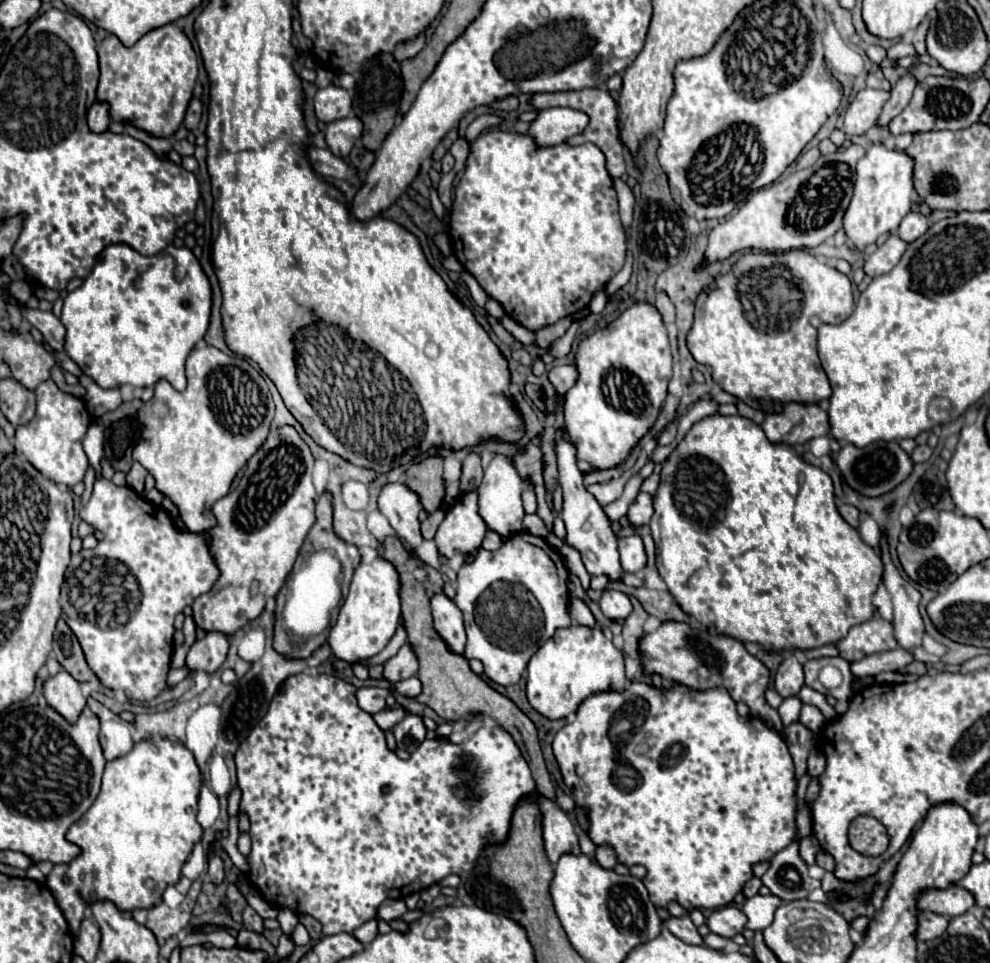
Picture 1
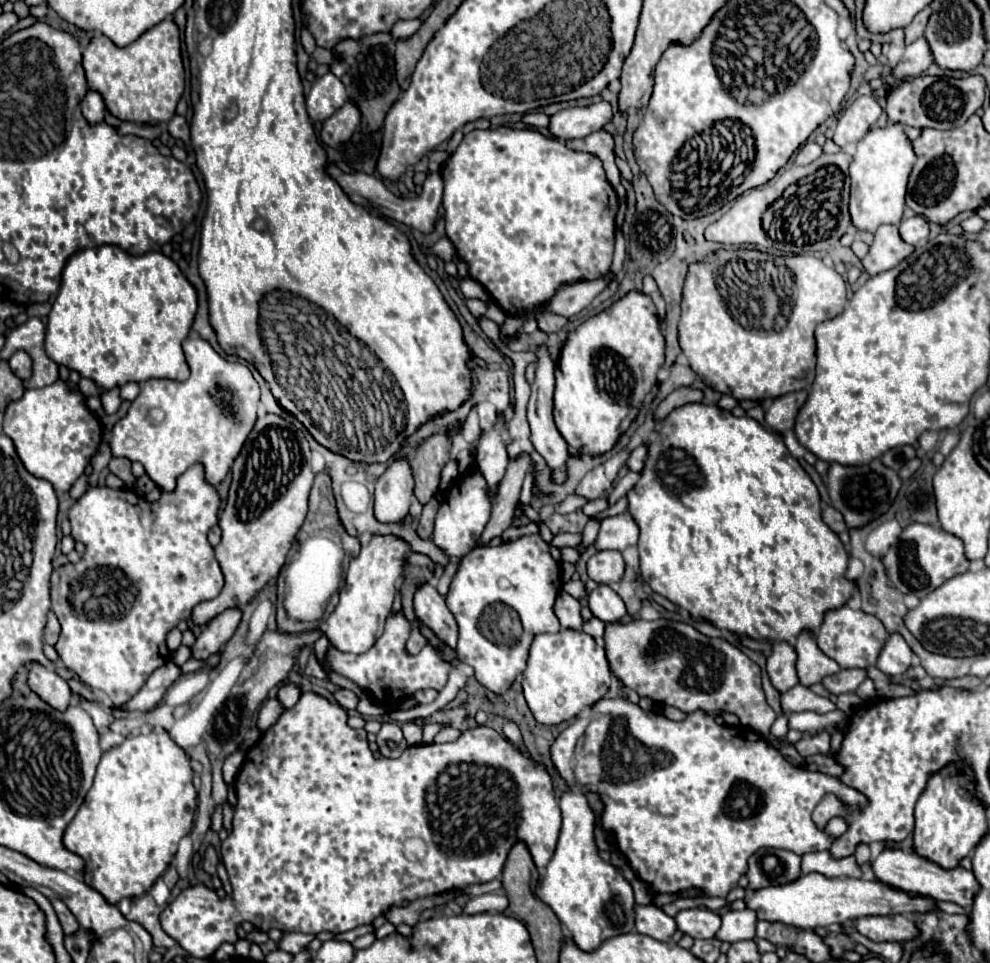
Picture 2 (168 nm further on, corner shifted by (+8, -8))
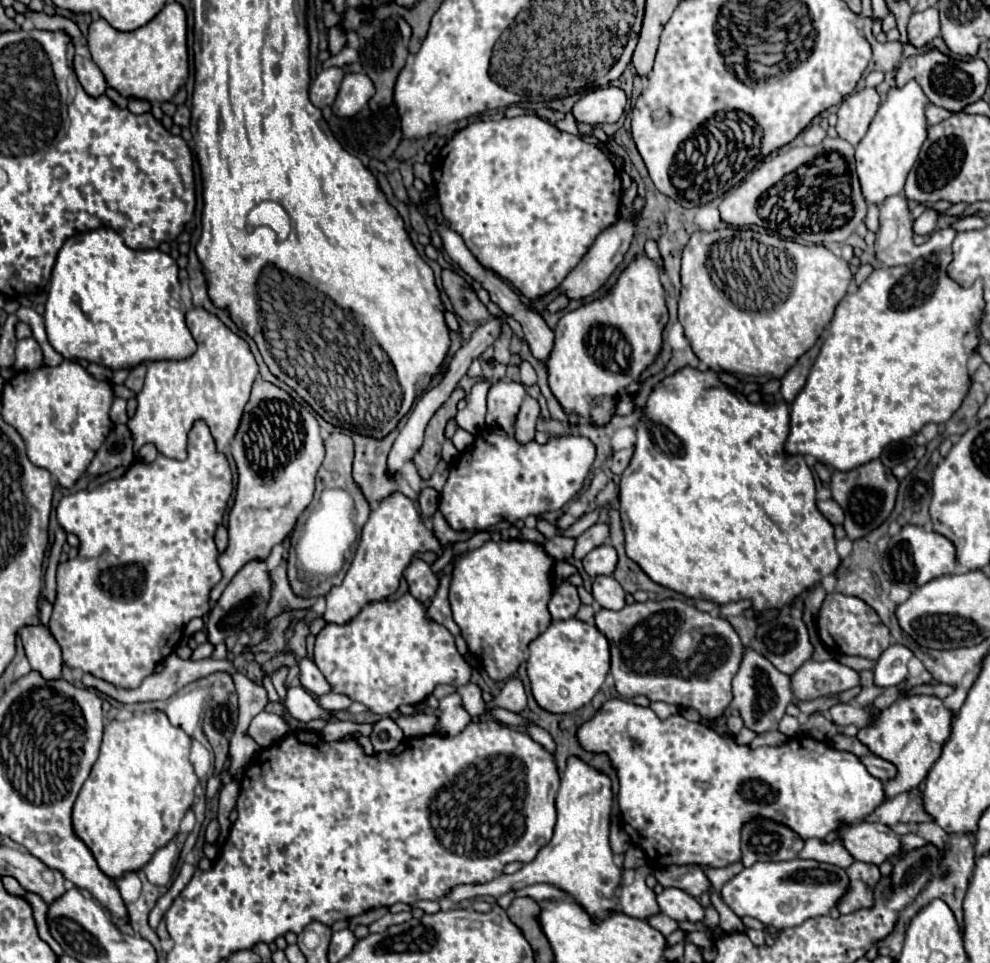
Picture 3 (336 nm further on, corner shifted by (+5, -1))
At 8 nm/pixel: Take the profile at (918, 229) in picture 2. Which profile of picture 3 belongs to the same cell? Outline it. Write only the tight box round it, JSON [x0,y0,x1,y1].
[914,209,938,235]

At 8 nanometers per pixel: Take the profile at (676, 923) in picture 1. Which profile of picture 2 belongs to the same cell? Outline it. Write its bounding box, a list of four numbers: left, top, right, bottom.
[635,904,677,942]

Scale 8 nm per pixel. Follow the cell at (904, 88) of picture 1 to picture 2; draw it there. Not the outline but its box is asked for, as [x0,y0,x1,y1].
[893,38,933,86]

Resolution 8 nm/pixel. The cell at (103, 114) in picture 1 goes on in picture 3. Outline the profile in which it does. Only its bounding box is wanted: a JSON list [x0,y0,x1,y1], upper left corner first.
[74,55,106,97]

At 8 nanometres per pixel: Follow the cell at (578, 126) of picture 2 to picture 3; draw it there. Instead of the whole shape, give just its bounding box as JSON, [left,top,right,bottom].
[572,86,628,123]

